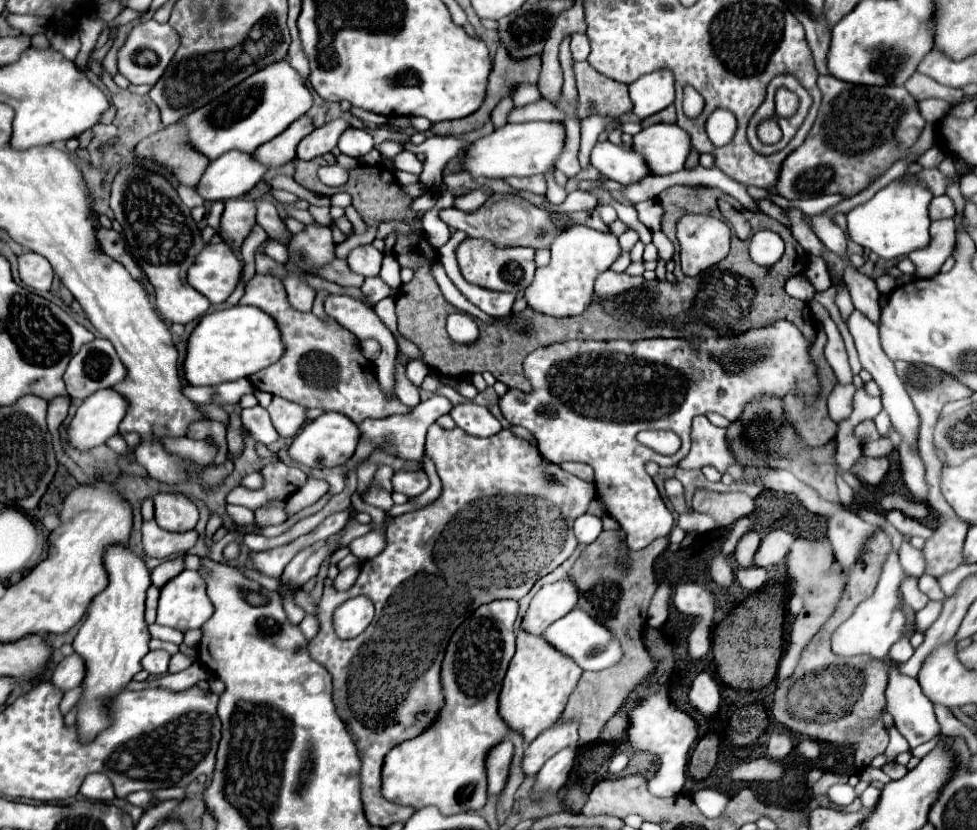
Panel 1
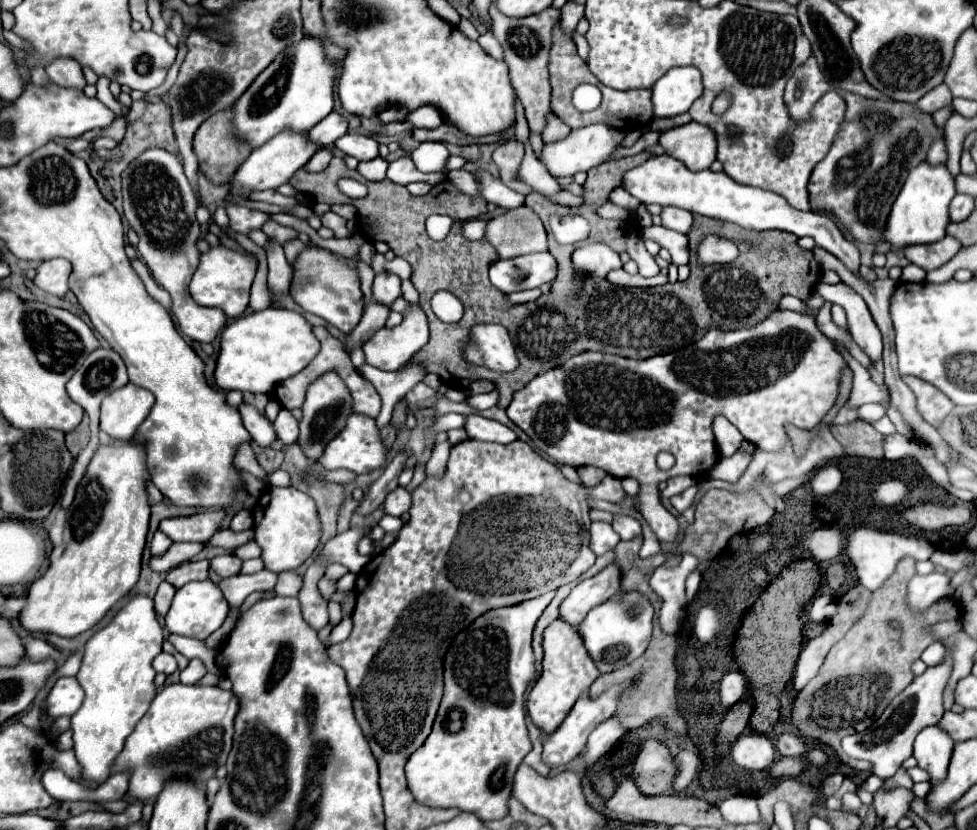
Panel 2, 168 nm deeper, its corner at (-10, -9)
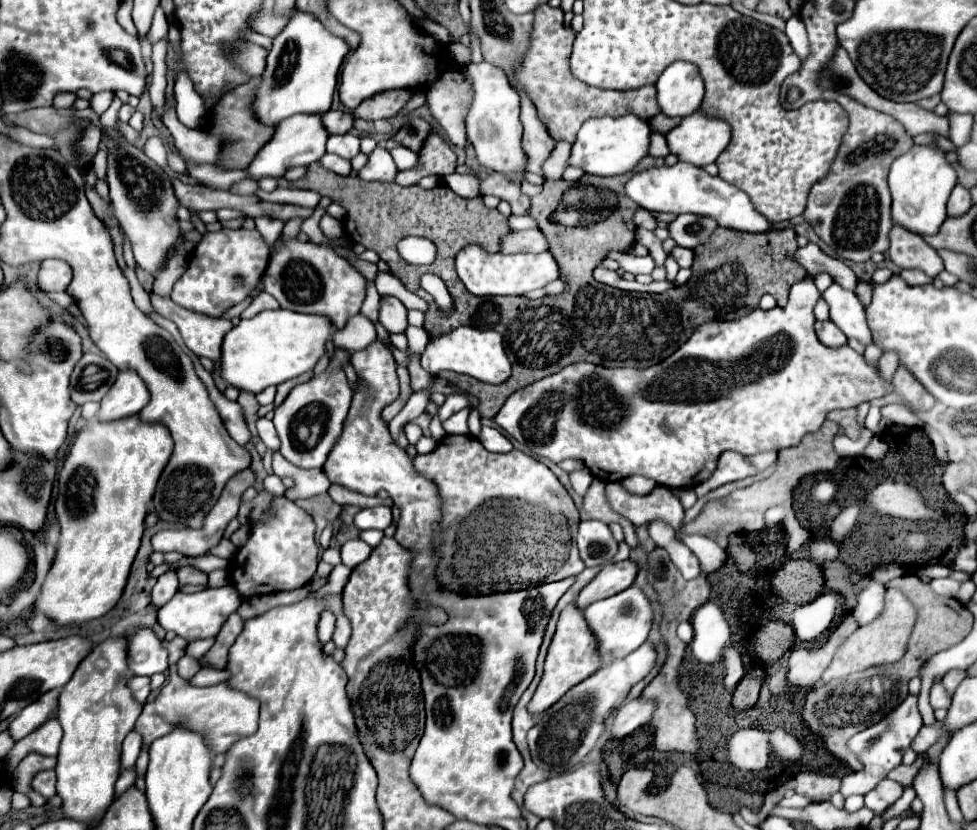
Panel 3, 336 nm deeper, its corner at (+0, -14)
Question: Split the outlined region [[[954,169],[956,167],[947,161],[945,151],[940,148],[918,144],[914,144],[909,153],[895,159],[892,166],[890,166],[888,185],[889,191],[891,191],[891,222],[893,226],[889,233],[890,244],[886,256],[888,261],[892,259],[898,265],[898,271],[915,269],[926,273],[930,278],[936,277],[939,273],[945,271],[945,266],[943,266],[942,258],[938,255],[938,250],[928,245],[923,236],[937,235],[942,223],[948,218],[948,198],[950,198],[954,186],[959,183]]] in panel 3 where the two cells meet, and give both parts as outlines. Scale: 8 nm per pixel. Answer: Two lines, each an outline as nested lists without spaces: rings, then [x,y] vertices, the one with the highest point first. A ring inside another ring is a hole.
[[[914,144],[910,152],[898,157],[890,166],[888,185],[891,191],[891,222],[893,226],[920,236],[937,235],[948,218],[947,202],[956,179],[955,165],[945,157],[945,151]]]
[[[892,226],[889,233],[890,244],[886,256],[901,270],[919,270],[933,278],[945,271],[938,250],[928,245],[923,236],[909,234],[900,227]]]

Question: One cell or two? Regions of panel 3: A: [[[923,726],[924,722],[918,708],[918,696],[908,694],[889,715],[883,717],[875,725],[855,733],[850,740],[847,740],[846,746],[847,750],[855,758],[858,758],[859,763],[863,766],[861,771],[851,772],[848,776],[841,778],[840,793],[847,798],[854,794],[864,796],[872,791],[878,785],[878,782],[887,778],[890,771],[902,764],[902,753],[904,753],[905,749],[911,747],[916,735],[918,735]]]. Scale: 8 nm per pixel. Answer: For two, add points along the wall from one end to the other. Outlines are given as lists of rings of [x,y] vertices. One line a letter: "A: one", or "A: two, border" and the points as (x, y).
A: one

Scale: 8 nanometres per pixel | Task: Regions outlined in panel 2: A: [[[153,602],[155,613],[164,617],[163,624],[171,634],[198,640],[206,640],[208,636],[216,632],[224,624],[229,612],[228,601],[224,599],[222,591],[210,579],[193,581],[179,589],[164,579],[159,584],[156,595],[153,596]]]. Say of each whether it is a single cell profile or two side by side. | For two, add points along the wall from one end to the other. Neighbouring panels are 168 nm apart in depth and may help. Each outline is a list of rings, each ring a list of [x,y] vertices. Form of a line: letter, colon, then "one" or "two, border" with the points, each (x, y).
A: two, border (177, 589), (170, 603), (164, 617)

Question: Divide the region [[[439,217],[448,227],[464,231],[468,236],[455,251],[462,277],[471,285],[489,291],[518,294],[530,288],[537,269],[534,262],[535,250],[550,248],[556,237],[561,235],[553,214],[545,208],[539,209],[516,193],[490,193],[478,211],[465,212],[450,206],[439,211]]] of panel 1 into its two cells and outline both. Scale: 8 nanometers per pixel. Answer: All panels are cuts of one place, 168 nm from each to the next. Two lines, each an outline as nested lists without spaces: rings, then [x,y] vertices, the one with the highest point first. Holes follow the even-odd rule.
[[[490,193],[486,203],[478,211],[465,212],[450,206],[439,211],[439,217],[448,227],[464,231],[470,238],[488,239],[496,247],[522,246],[535,250],[550,248],[556,237],[561,235],[559,224],[553,220],[553,214],[546,211],[545,208],[539,209],[516,193],[511,195]]]
[[[466,237],[455,252],[460,273],[471,285],[478,285],[489,291],[518,294],[530,288],[534,281],[537,266],[534,262],[535,249],[531,247],[496,247],[488,239]]]

